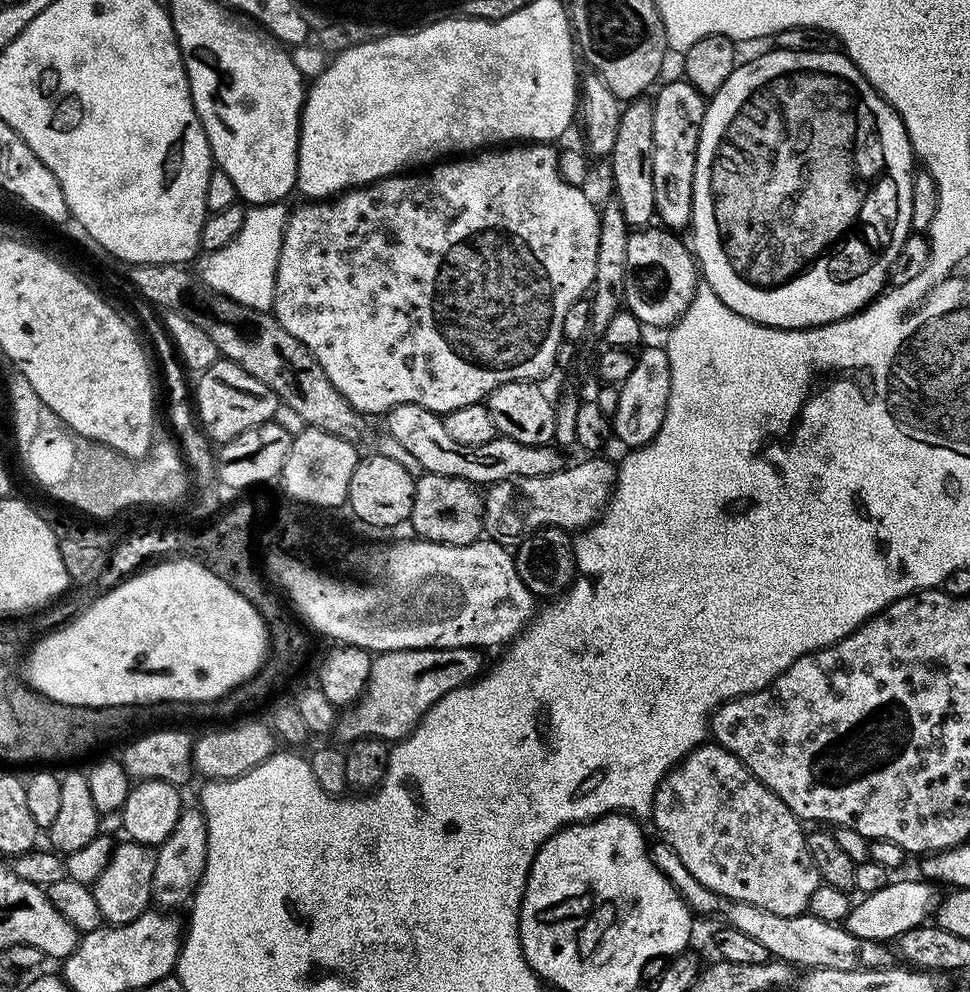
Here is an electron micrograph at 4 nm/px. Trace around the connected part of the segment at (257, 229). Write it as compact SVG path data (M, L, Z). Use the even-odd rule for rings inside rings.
M280 202L249 207L245 211L238 236L228 246L222 246L222 250L207 253L203 257L205 260L199 261L199 279L214 291L229 296L234 302L251 308L271 309L278 254L282 250L284 227L288 225L289 209L284 207Z

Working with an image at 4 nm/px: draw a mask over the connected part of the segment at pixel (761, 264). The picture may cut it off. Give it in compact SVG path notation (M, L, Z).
M781 48L771 51L764 52L745 64L744 61L737 63L730 78L726 78L726 82L722 82L719 90L707 101L694 166L690 244L702 273L703 283L712 288L714 294L718 294L718 298L722 298L726 306L730 306L730 310L742 314L742 318L752 320L755 324L765 324L771 328L816 328L820 324L845 320L861 308L868 307L885 291L894 258L898 258L898 250L902 250L906 238L912 232L912 143L906 134L902 118L843 51L795 52Z

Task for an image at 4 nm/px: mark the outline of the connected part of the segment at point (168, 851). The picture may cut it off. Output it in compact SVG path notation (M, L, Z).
M185 807L181 811L178 822L174 822L174 830L155 849L156 865L152 879L152 900L161 909L176 910L179 904L187 905L196 894L196 887L206 870L206 850L208 835L206 834L206 818L199 807Z

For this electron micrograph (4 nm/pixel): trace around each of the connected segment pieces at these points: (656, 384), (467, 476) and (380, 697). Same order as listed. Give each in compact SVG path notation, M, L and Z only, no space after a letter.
M663 347L648 348L636 356L630 378L619 385L618 408L611 414L612 434L625 444L625 449L643 448L658 434L662 418L666 418L666 406L670 402L670 358Z
M399 404L397 408L392 408L386 414L388 420L387 435L393 436L398 443L410 452L420 463L421 469L425 473L433 472L439 476L449 476L450 478L462 478L477 486L487 486L496 484L500 480L510 480L513 476L545 476L554 474L566 466L565 453L551 443L544 445L523 445L504 435L497 435L496 439L490 442L482 442L482 446L466 446L450 438L446 434L446 426L443 419L437 413L426 410L417 404Z
M407 648L379 653L372 661L364 695L339 713L334 736L343 742L362 740L366 736L385 742L403 740L450 690L481 675L485 664L480 656L483 655L474 648Z

